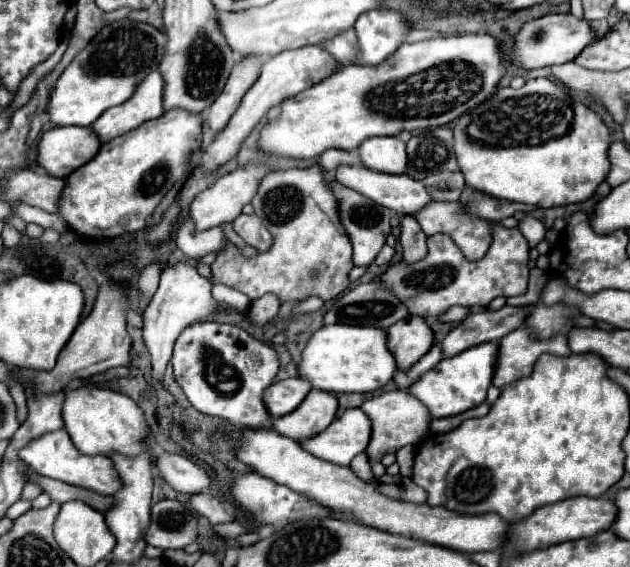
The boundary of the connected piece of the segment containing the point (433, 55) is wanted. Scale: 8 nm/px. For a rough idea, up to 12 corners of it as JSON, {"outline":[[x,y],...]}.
{"outline":[[487,34],[401,44],[281,102],[257,148],[313,160],[447,126],[501,80]]}

